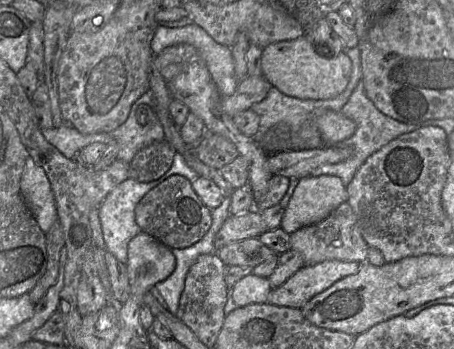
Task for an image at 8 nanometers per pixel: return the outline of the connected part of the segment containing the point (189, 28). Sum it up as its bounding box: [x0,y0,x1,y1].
[151,23,240,97]

